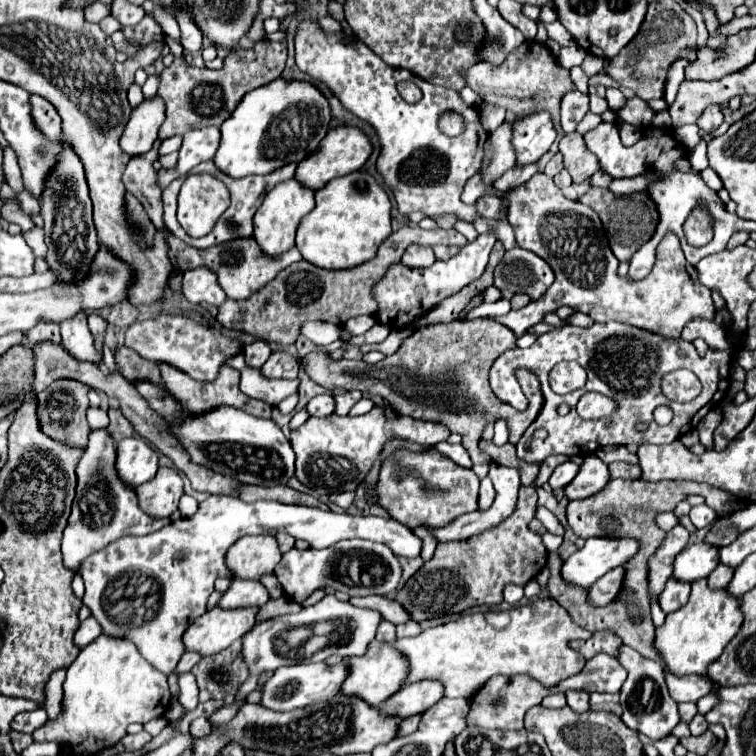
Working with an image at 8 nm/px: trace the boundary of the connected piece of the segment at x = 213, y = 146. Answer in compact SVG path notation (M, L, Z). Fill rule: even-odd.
M201 128L201 130L189 130L189 134L183 136L183 144L179 150L179 160L175 168L161 168L157 170L157 182L161 190L165 190L175 178L187 176L191 168L197 164L211 160L219 146L219 128Z

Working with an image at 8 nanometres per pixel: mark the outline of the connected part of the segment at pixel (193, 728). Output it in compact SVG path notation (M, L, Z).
M201 717L191 722L189 731L197 737L202 737L211 732L211 726L207 718Z

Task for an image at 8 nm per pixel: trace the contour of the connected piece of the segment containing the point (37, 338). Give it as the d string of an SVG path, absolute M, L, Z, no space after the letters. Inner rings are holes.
M41 320L37 326L33 326L33 330L27 332L27 340L23 340L23 346L33 348L33 344L41 342L41 340L51 340L51 342L59 344L61 342L59 324L49 324L49 322Z

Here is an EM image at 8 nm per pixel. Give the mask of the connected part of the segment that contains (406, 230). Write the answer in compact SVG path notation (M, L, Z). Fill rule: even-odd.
M405 224L379 246L377 256L365 262L365 266L357 266L357 270L345 270L345 272L341 270L333 274L333 270L317 270L317 266L309 266L309 262L301 260L297 264L287 266L273 282L263 286L261 292L253 294L251 298L243 302L227 300L219 312L221 318L217 314L217 322L221 320L221 326L247 332L259 340L265 340L267 344L277 342L281 346L293 346L297 338L301 336L301 326L309 320L345 324L353 316L373 314L373 310L377 310L377 304L373 302L373 298L369 298L369 286L373 286L373 282L377 282L377 278L385 274L389 264L401 260L401 254L411 242L425 244L425 246L427 244L429 246L435 246L435 244L463 246L467 244L467 238L453 228L451 230L443 230L443 228L423 230L419 226ZM329 316L345 316L345 318L329 318Z

